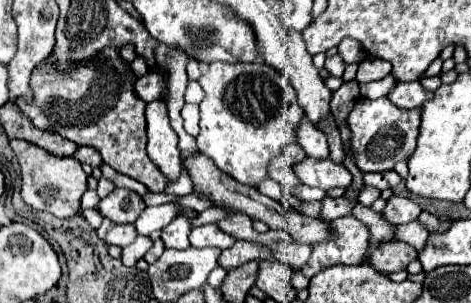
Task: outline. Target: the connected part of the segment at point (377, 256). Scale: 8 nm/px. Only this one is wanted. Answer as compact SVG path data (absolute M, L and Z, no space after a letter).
M387 241L371 251L367 263L379 273L389 275L393 271L405 269L413 259L417 259L417 251L411 245L403 241Z

